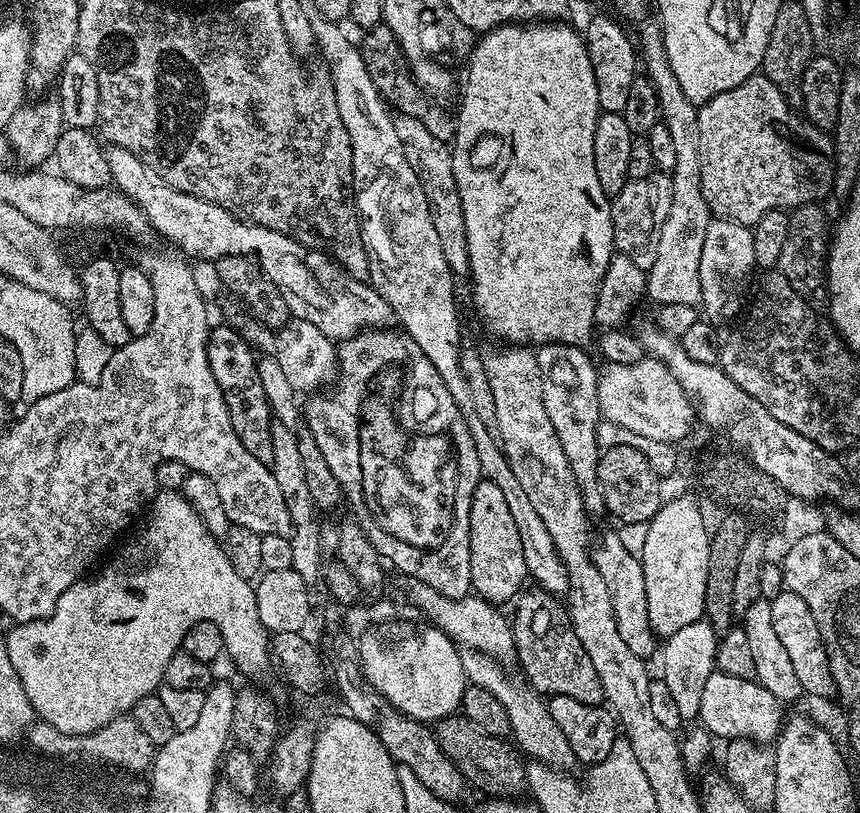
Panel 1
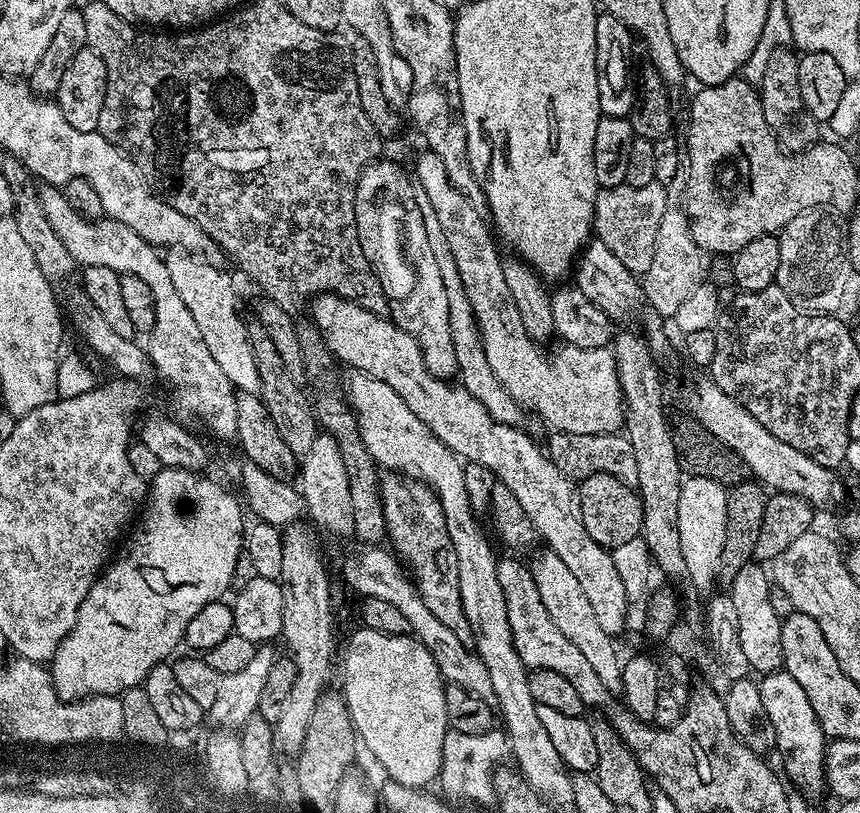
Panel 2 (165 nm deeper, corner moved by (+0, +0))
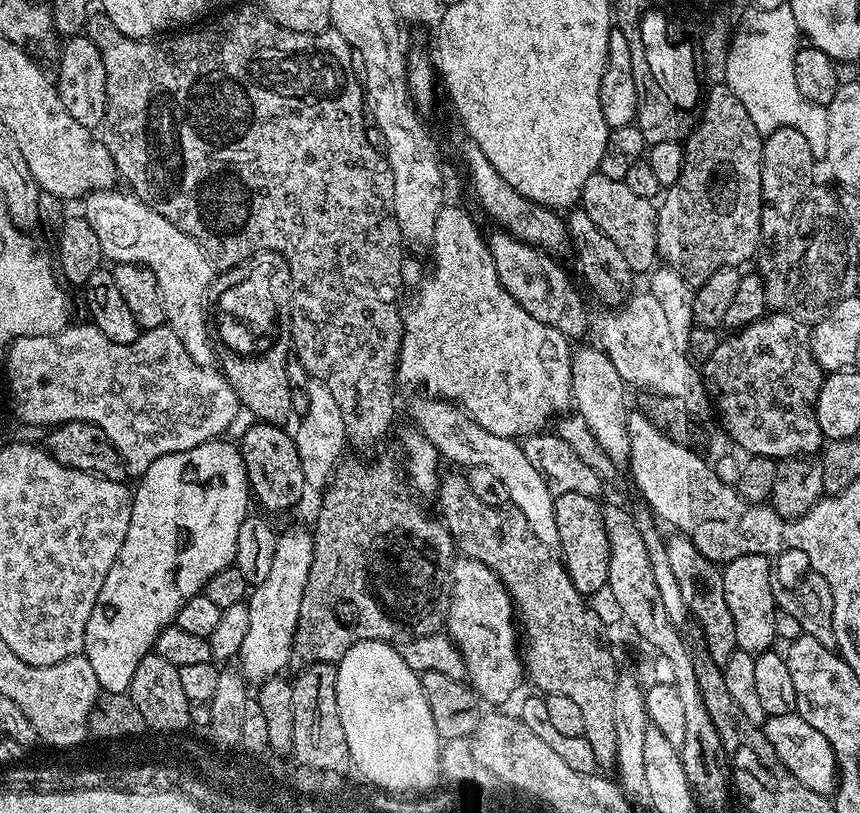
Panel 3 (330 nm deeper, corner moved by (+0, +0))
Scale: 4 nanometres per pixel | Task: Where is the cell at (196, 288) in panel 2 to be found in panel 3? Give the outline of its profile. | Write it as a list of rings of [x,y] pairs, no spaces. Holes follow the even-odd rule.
[[[103,188],[100,192],[89,192],[82,200],[84,204],[82,215],[86,218],[86,222],[90,222],[94,234],[98,234],[98,242],[102,245],[105,261],[113,265],[140,264],[143,268],[148,268],[158,282],[158,294],[162,294],[162,310],[167,327],[172,328],[174,334],[178,334],[182,346],[186,346],[186,354],[190,354],[194,362],[207,368],[213,367],[214,344],[210,339],[209,321],[208,324],[204,321],[204,295],[212,284],[212,272],[214,273],[212,261],[208,259],[199,242],[187,236],[182,230],[178,230],[174,222],[162,218],[158,210],[146,206],[146,202],[132,195],[131,191],[120,191],[116,188]]]

